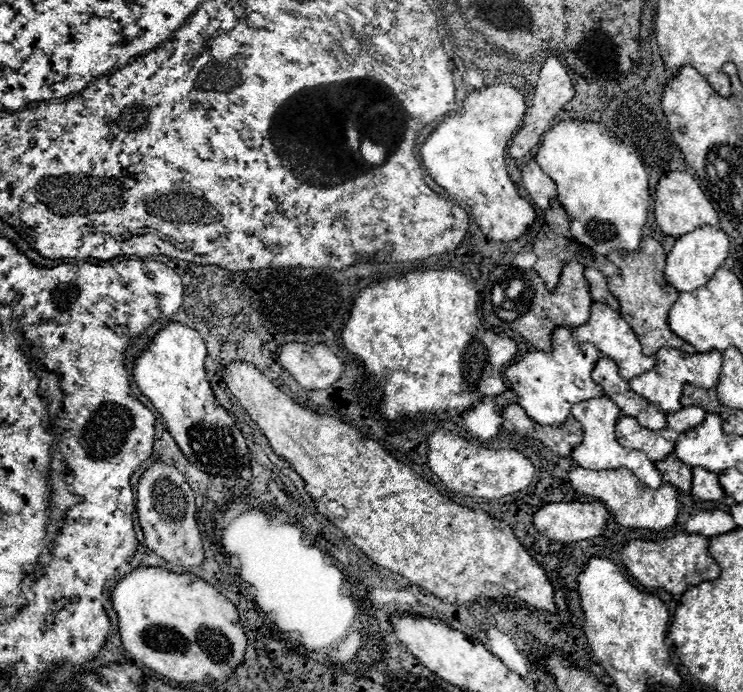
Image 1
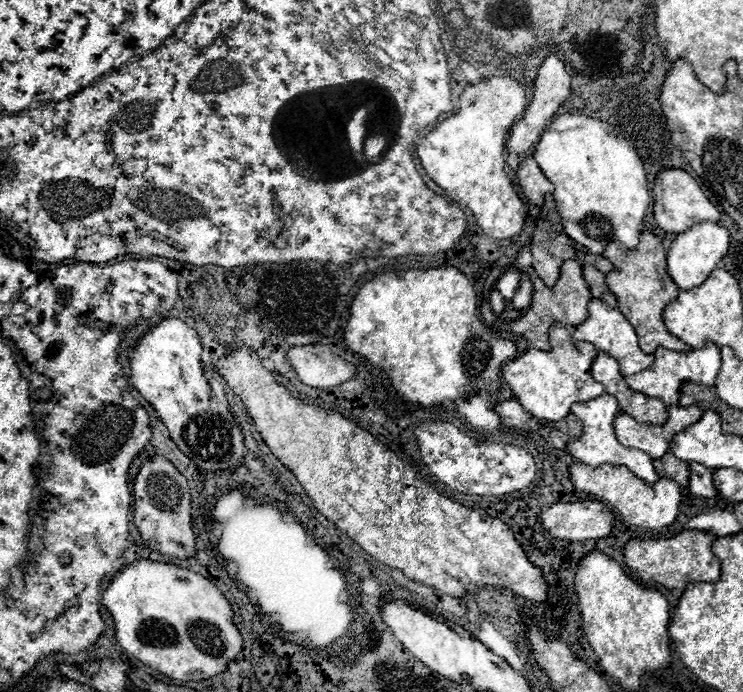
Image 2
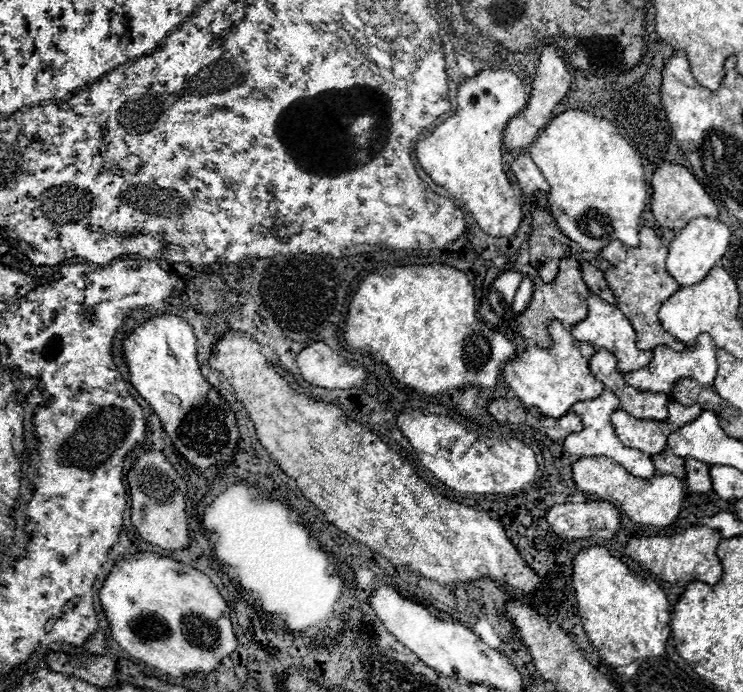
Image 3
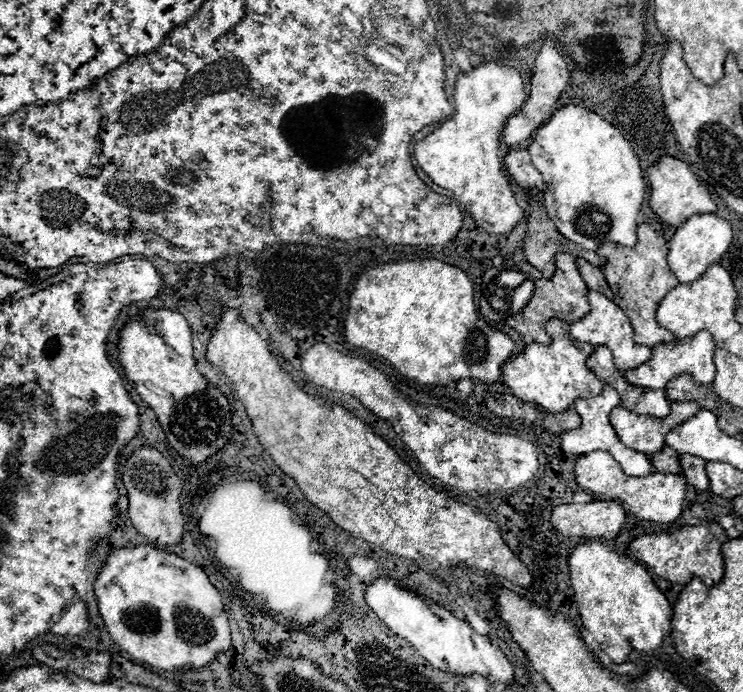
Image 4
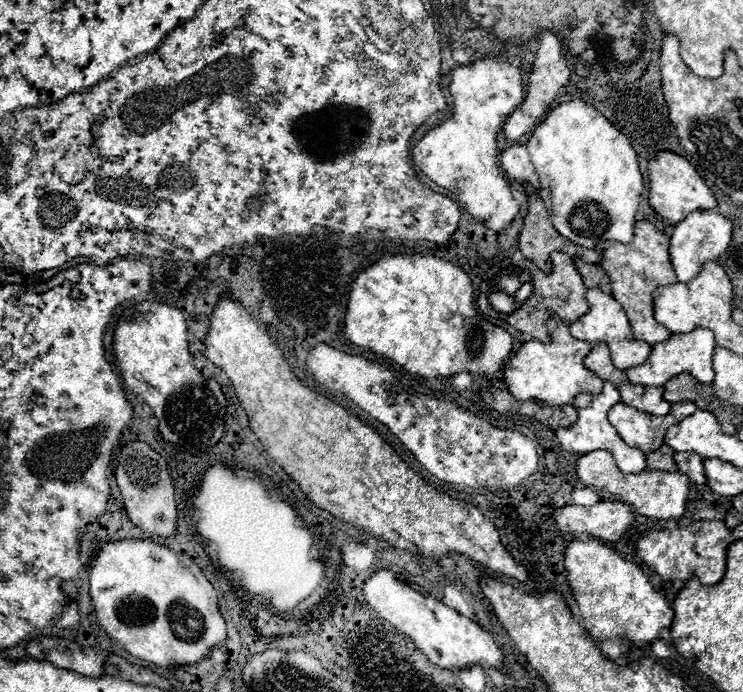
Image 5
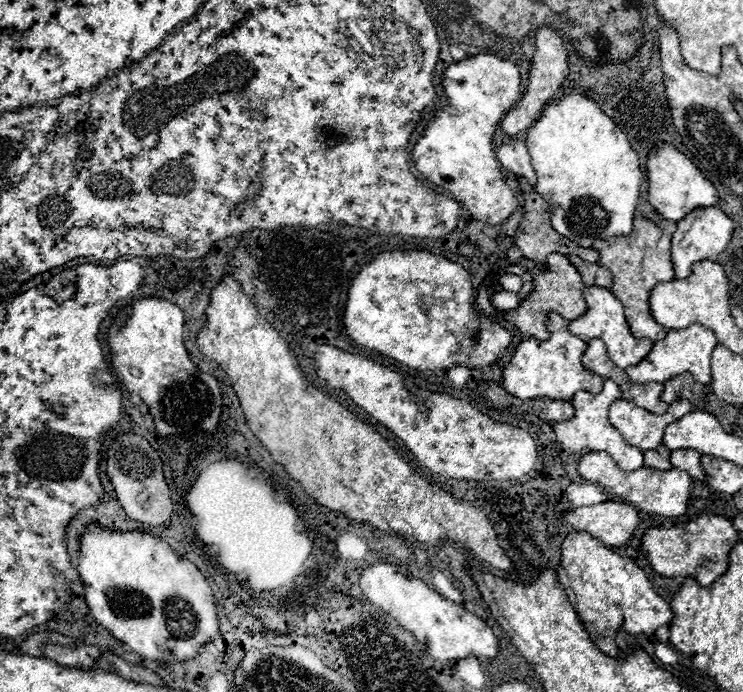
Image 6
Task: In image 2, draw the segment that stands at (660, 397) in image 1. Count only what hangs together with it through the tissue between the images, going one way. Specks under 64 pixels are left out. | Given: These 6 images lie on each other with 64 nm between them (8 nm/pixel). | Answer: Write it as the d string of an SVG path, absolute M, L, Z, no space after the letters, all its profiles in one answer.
M706 342L702 348L690 350L690 352L668 352L668 348L658 348L654 352L654 358L656 360L654 360L652 368L648 368L648 372L638 372L636 376L626 376L626 384L636 392L664 400L666 406L678 404L678 390L684 380L700 382L704 386L714 386L718 370L720 370L720 348L712 342Z

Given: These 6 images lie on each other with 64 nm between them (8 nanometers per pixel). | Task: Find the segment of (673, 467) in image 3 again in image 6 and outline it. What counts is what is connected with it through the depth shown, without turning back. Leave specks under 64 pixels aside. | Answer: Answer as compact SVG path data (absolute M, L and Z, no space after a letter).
M662 444L660 448L656 450L646 450L642 452L644 454L644 466L650 466L650 468L660 468L660 470L666 470L670 468L670 450Z

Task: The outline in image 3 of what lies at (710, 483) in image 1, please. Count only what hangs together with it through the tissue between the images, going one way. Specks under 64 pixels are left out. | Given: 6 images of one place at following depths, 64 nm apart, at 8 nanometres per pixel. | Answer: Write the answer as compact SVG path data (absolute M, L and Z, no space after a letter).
M688 458L688 460L684 460L684 468L686 468L686 486L692 492L698 492L698 494L710 494L712 492L712 484L710 484L710 476L708 476L708 470L710 470L708 464Z

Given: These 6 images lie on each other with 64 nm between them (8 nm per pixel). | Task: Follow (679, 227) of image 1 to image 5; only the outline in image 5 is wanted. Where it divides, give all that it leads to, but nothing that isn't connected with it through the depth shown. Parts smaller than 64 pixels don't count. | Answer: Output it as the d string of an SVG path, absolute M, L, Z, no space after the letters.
M662 150L654 158L648 160L648 186L650 186L648 188L650 206L662 218L668 218L674 224L684 220L690 212L714 210L718 206L714 192L710 190L710 186L706 186L706 182L696 172L696 168L686 158L674 154L674 152L668 152L668 150Z

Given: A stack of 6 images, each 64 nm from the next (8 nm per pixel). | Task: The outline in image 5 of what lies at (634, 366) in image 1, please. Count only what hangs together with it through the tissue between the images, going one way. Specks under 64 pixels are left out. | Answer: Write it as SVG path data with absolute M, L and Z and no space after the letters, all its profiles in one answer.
M588 288L586 290L586 300L588 300L590 312L584 314L580 320L570 324L572 336L578 338L578 340L584 340L584 342L590 342L590 344L604 342L610 348L610 356L612 356L614 366L620 368L620 370L626 370L626 368L632 368L632 366L638 366L638 364L646 362L648 356L650 356L652 346L644 340L634 340L632 338L630 322L624 314L624 308L620 306L620 302L614 300L610 294L598 290L598 288Z

